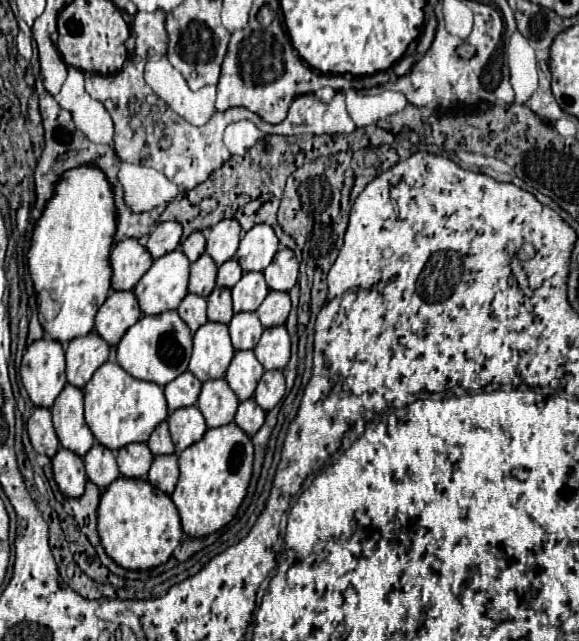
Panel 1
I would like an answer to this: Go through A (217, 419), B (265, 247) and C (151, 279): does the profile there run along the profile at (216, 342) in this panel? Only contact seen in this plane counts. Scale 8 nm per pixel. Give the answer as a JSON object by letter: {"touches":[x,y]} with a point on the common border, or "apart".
{"A":{"touches":[212,378]},"B":"apart","C":"apart"}

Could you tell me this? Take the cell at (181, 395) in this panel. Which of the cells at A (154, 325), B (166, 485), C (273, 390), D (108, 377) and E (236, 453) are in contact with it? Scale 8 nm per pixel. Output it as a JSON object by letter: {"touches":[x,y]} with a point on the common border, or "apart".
{"A":{"touches":[175,377]},"B":"apart","C":"apart","D":{"touches":[165,400]},"E":"apart"}

